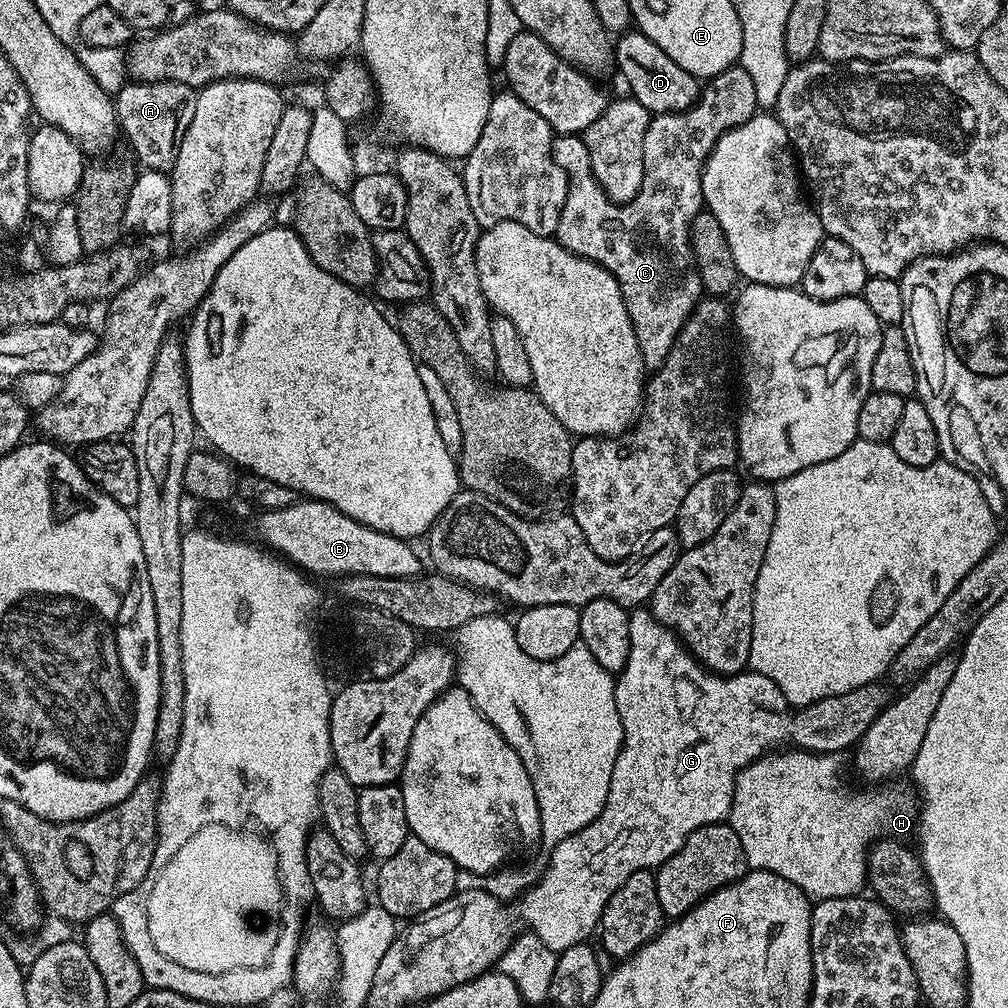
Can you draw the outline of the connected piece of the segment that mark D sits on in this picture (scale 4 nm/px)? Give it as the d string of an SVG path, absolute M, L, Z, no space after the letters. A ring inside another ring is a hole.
M639 30L629 31L617 39L614 58L631 90L631 97L649 113L685 112L699 99L700 85L697 77L682 70L664 50L650 42Z

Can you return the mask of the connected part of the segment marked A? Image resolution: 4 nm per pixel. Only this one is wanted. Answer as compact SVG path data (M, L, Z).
M128 82L115 93L116 123L119 131L128 135L133 152L140 159L140 168L150 172L171 173L176 165L176 152L180 138L194 118L197 97L193 89L184 84L145 84Z

